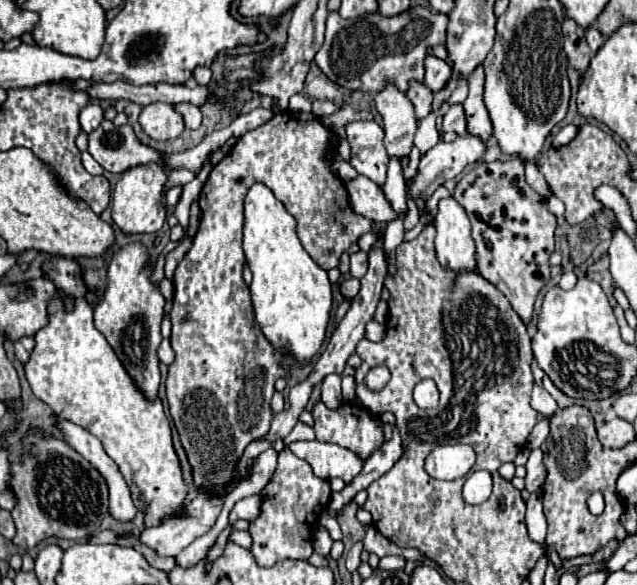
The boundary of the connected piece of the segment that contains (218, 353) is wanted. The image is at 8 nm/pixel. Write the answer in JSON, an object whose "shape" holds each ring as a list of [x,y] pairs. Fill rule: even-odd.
{"shape":[[[283,111],[263,127],[241,135],[225,159],[213,167],[207,183],[203,185],[199,197],[201,225],[193,237],[193,247],[177,265],[173,277],[175,291],[171,309],[171,347],[175,351],[175,361],[169,365],[167,375],[169,411],[179,431],[181,445],[185,447],[189,463],[193,465],[193,481],[201,489],[217,489],[221,493],[221,489],[235,477],[235,463],[243,455],[245,447],[269,431],[273,419],[269,407],[275,391],[273,385],[285,375],[285,371],[279,367],[279,355],[275,349],[271,349],[267,337],[259,333],[259,325],[255,325],[255,313],[251,313],[251,293],[241,277],[245,263],[241,249],[243,199],[247,187],[259,181],[267,185],[281,203],[285,203],[287,211],[297,219],[297,233],[305,251],[323,269],[337,267],[341,253],[347,251],[359,235],[373,229],[373,221],[351,211],[343,181],[329,169],[325,151],[331,147],[331,137],[333,133],[313,113]]]}

